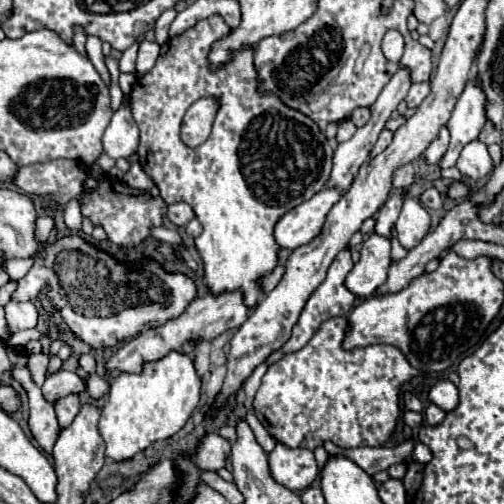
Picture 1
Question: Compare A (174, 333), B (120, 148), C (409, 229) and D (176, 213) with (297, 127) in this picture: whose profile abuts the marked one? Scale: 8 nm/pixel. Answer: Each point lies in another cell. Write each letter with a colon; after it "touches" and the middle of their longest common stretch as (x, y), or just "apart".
A: touches (233, 290)
B: touches (136, 125)
C: apart
D: touches (186, 204)

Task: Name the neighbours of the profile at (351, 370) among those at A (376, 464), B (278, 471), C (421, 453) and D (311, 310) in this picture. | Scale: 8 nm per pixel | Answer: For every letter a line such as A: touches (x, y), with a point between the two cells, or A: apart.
A: touches (350, 447)
B: touches (294, 447)
C: apart
D: touches (308, 341)

